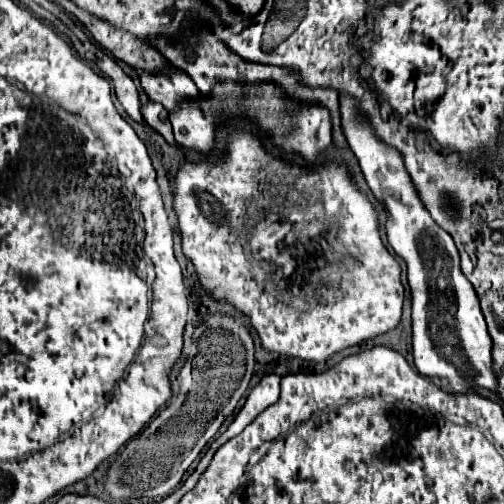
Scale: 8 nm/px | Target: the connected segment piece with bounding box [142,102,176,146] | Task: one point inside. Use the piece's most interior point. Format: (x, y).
(156, 116)

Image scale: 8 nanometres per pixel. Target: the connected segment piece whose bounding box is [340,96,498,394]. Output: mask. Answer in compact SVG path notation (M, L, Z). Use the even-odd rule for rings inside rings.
M340 96L340 112L344 136L360 162L372 194L386 212L388 242L408 268L414 330L412 352L418 372L436 386L452 392L486 388L498 394L498 378L492 370L492 338L486 330L478 296L460 272L460 256L452 236L430 218L424 204L418 200L414 184L402 164L402 156L398 150L382 144L374 132L366 128L366 118L358 116L354 100L342 100Z

